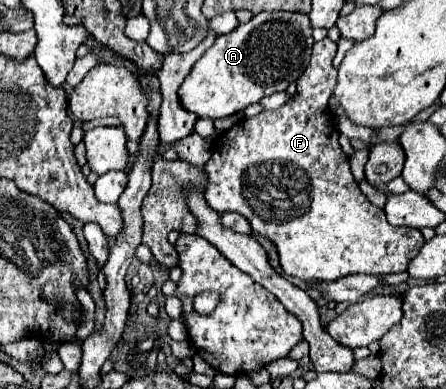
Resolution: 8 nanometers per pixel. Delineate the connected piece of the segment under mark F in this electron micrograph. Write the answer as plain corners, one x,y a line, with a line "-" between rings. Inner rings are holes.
324,37
322,41
314,43
312,47
312,59
306,67
306,71
300,75
298,79
298,91
296,95
286,101
282,107
278,109
264,109
260,111
258,115
250,117
250,119
244,119
240,123
236,123
234,127
230,127
228,131
220,133
214,141
214,151
212,151
212,157
210,161
206,163
206,173
210,177
210,183
208,183
208,189
206,189
206,201
210,207
214,207
214,211
218,213
226,213
226,211
234,211
242,217
246,217
252,225
252,231
260,237
266,237
268,241
274,243
278,255
280,255
280,265
284,269
286,275
294,275
298,279
304,279
304,281
334,281
334,279
340,279
344,275
352,275
352,273
368,273
368,275
386,275
386,273
400,273
400,271
406,271
408,263
420,253
422,245
426,243
426,239
422,237
422,233
418,229
410,229
410,227
396,227
396,225
390,225
386,221
386,213
384,209
378,209
376,205
372,205
368,201
368,197
360,191
358,183
354,181
352,177
352,171
350,171
350,161
348,157
344,155
338,139
340,139
340,131
336,127
336,119
334,115
330,113
328,109
328,101
334,93
334,87
336,87
336,67
332,65
334,61
334,55
336,55
336,43
328,37

